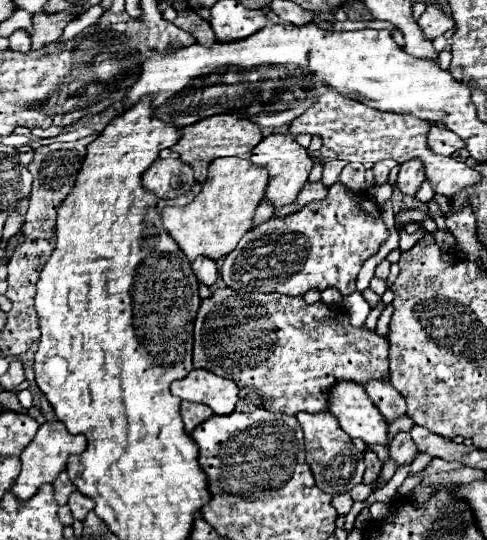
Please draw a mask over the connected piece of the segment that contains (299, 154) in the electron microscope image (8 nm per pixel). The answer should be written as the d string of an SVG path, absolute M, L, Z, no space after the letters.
M269 134L267 138L263 138L251 152L251 162L265 166L269 170L269 186L265 190L265 198L275 206L281 208L285 204L291 204L297 200L299 192L303 190L307 176L313 168L313 160L307 152L307 148L303 148L293 136L289 134Z

